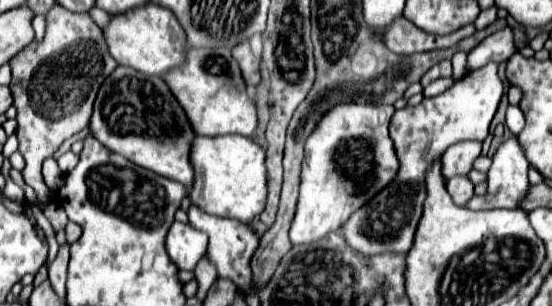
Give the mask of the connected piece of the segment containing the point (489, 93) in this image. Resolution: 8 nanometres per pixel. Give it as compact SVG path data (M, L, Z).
M490 61L488 65L470 71L460 81L454 81L454 85L438 97L424 97L416 107L406 105L394 113L390 121L390 137L400 161L400 173L396 175L396 181L388 185L388 189L380 191L368 205L364 205L364 209L358 209L348 219L348 225L344 225L342 235L352 249L368 255L384 251L410 251L422 213L424 169L428 169L428 161L432 161L432 157L440 157L456 141L484 141L502 95L504 83L498 75L498 63Z

